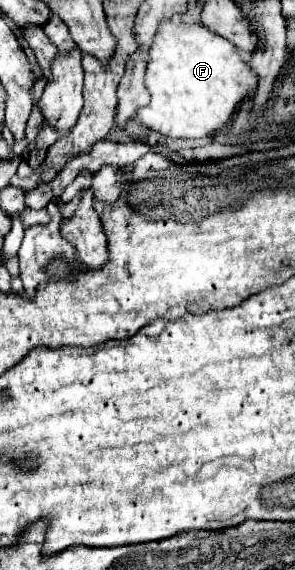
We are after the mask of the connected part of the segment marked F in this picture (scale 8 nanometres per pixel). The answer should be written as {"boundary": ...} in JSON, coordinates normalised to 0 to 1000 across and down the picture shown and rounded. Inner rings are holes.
{"boundary":[[[556,35],[508,84],[488,147],[515,175],[468,193],[461,207],[549,239],[664,246],[746,228],[800,189],[868,165],[875,130],[847,123],[786,74],[698,46]]]}

